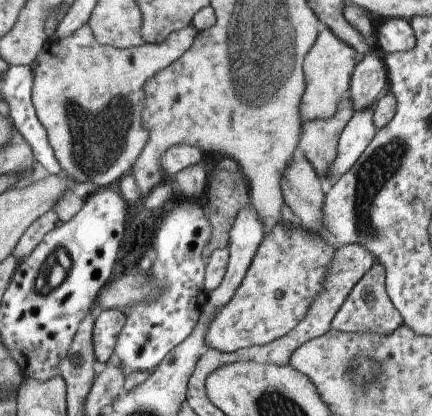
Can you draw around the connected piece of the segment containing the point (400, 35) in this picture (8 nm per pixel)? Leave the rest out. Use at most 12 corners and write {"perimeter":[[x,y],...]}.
{"perimeter":[[386,19],[376,30],[383,54],[411,50],[407,19]]}

